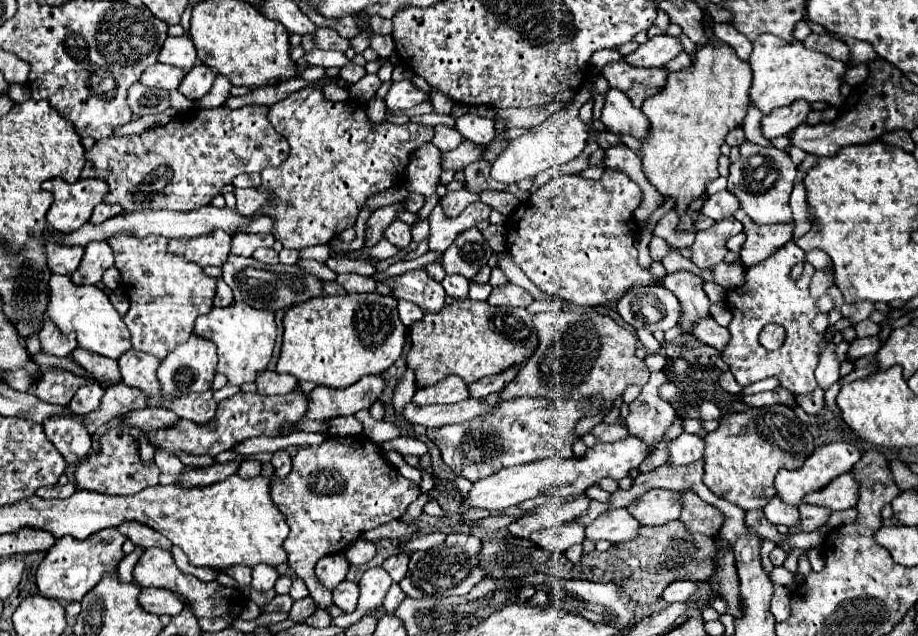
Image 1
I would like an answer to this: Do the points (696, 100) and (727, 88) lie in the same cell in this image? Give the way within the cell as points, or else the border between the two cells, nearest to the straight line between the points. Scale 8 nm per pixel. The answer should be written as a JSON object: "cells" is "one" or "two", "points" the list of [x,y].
{"cells":"one","points":[[711,95]]}

